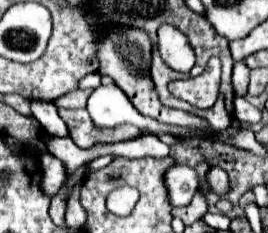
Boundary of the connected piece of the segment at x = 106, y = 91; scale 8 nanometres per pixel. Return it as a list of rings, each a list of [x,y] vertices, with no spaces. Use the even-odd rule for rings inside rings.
[[[102,86],[102,90],[94,90],[88,98],[88,112],[96,126],[114,128],[118,124],[134,124],[138,128],[148,128],[152,134],[156,132],[174,132],[174,134],[190,134],[190,136],[204,136],[198,130],[176,130],[172,126],[160,126],[152,122],[152,118],[144,118],[132,102],[128,102],[126,94],[116,86]]]

